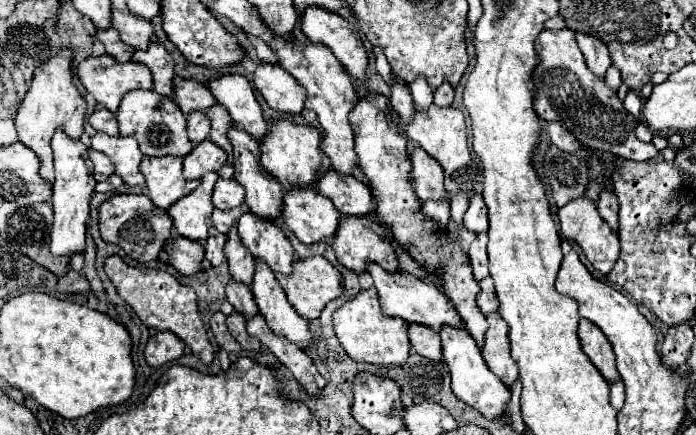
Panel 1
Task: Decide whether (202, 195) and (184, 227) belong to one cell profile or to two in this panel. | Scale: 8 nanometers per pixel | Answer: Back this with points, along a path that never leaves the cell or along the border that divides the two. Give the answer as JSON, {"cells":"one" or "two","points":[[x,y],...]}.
{"cells":"one","points":[[191,211]]}

